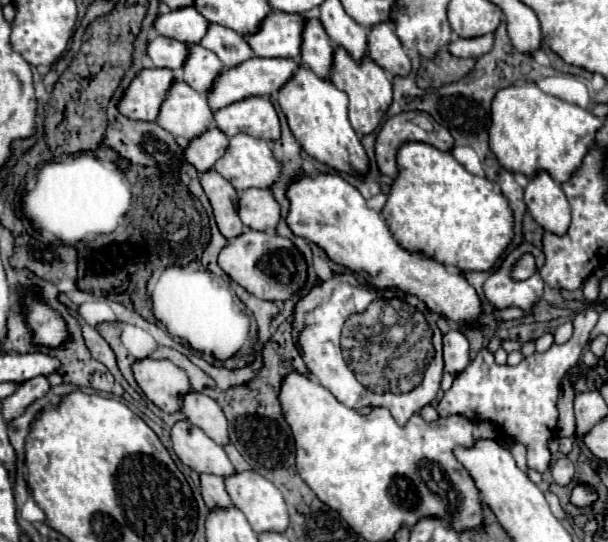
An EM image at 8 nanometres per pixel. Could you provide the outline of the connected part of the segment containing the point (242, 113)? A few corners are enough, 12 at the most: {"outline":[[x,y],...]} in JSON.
{"outline":[[264,96],[230,104],[214,116],[226,136],[274,142],[280,118]]}

